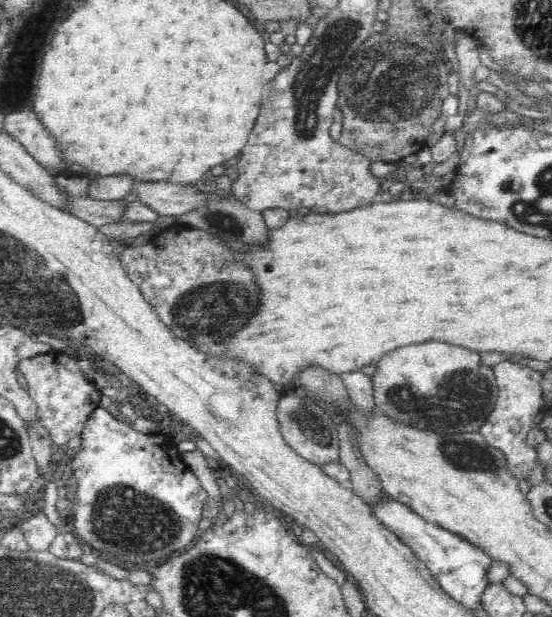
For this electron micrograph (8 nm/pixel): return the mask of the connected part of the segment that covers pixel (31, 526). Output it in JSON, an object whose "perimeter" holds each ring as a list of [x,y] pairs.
{"perimeter":[[[43,512],[28,519],[18,519],[16,525],[25,535],[30,549],[39,552],[48,550],[60,533]]]}

